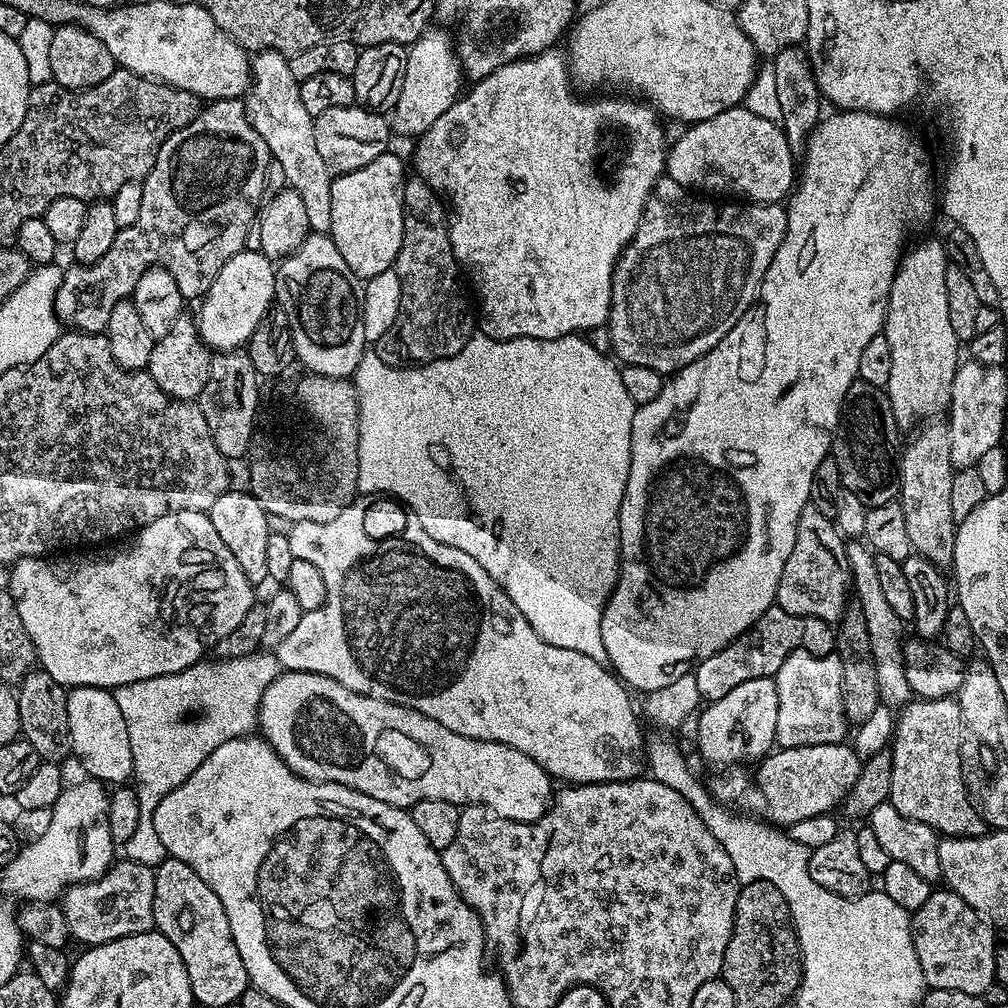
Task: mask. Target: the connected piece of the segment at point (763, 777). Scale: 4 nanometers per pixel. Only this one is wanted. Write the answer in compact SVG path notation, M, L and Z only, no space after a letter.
M848 742L777 747L759 761L758 767L755 815L773 826L791 826L831 813L831 808L835 804L837 807L846 798L854 782L858 782L862 756Z

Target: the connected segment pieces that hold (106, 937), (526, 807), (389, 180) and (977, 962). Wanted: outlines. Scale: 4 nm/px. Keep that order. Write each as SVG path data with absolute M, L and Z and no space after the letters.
M120 858L99 880L72 885L62 897L62 909L71 939L91 946L153 931L155 877L155 871L150 866Z
M284 670L281 671L278 678L274 678L274 682L270 686L266 686L266 694L262 694L262 702L260 703L258 732L259 735L264 737L265 742L282 758L282 762L286 762L286 766L290 766L294 775L300 776L304 780L335 782L335 784L358 790L362 794L370 794L370 798L378 798L378 802L386 802L395 808L408 810L411 809L413 804L422 802L426 798L442 798L442 802L454 802L461 806L485 804L489 812L494 812L502 818L510 818L529 824L544 815L544 811L548 808L554 795L553 777L548 775L548 771L542 765L534 762L534 758L526 758L526 754L522 754L505 744L490 744L478 742L474 738L466 738L465 736L454 736L450 730L437 726L433 720L426 718L426 714L422 714L418 710L396 704L393 700L383 700L366 694L358 694L354 690L346 690L346 686L342 686L342 682L334 682L334 678L314 674L313 672L289 672Z
M389 150L358 170L341 172L330 186L330 235L346 266L361 281L391 269L402 246L404 229L404 164Z
M934 890L922 906L911 913L914 954L922 966L928 988L963 990L966 994L983 996L996 983L994 950L997 933L957 892Z

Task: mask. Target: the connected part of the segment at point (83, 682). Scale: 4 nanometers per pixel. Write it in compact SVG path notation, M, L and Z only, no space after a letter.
M194 510L171 512L150 522L145 528L139 529L127 542L120 542L115 546L104 546L99 550L81 551L77 555L80 556L77 560L72 556L75 555L64 554L59 558L49 558L47 555L22 556L11 565L7 586L8 593L18 606L22 626L26 626L26 634L30 634L30 642L34 642L39 667L46 674L50 674L54 682L63 684L69 690L82 686L115 690L130 682L142 682L146 678L174 674L186 670L191 664L199 664L205 659L204 651L207 648L209 651L222 638L226 638L226 634L230 634L230 630L234 630L234 626L238 626L238 622L246 618L246 614L258 600L257 589L248 581L246 574L242 574L242 566L238 566L234 554L230 554L230 549L227 548L226 542L222 542L218 530L214 530L214 522L210 522L207 512Z

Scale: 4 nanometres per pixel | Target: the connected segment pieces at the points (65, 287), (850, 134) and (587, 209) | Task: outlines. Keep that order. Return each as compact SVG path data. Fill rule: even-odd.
M243 99L214 100L201 107L200 112L182 130L171 132L158 150L158 158L142 183L142 207L138 219L120 229L110 250L93 264L71 265L64 273L62 286L56 295L56 316L61 325L77 332L103 333L110 322L110 314L118 302L129 299L138 286L138 278L154 266L165 268L178 282L178 290L185 301L196 302L205 296L218 278L218 270L226 266L234 254L245 251L244 244L258 220L262 201L266 196L266 170L273 160L266 142L254 130L248 117L248 105Z
M836 110L833 113L833 116L825 115L820 123L817 124L815 130L808 135L808 147L802 153L802 159L804 159L804 177L801 180L799 177L798 183L795 185L794 191L791 193L790 199L786 204L788 221L786 222L784 241L778 246L778 250L774 254L774 258L764 275L764 281L760 283L760 290L755 304L746 310L746 314L742 314L742 318L729 330L726 338L722 338L722 342L718 342L718 346L714 346L714 350L710 350L705 356L698 358L694 362L690 362L686 366L682 366L677 372L671 373L665 379L662 386L662 394L658 394L658 398L654 398L654 402L646 402L637 407L634 414L634 422L630 426L630 474L626 478L626 494L622 498L622 506L620 507L620 573L616 579L612 597L606 602L604 613L602 614L602 643L606 645L606 654L608 655L608 664L611 671L619 676L621 681L629 689L635 690L637 688L640 694L661 690L662 687L668 686L670 682L677 681L682 674L690 671L690 666L695 665L701 660L710 658L718 650L722 650L734 638L742 635L767 608L773 607L776 599L776 591L778 590L778 582L782 578L782 566L786 566L786 558L790 558L790 550L794 550L796 523L802 514L802 510L812 499L812 475L814 474L814 470L818 470L818 462L825 460L832 451L832 434L838 426L838 418L844 405L846 390L850 390L850 386L858 378L858 361L862 359L862 350L866 350L866 345L870 343L870 338L881 335L884 327L884 319L886 318L886 310L888 309L888 295L896 277L898 261L906 251L904 239L908 236L908 228L922 223L923 220L930 219L932 211L935 208L937 211L938 208L937 193L936 196L932 193L932 168L928 165L928 156L924 153L923 146L912 137L912 132L906 125L899 124L899 119L891 116L875 116L873 112Z
M556 51L539 52L536 56L527 56L525 60L515 60L494 70L486 78L475 81L471 85L472 89L469 92L467 89L454 102L454 106L450 106L450 110L442 114L442 118L438 118L438 122L434 122L434 126L430 126L430 130L423 132L415 141L415 175L421 180L427 180L431 188L438 194L443 194L450 205L450 215L447 217L450 246L456 255L456 263L467 275L468 272L472 275L472 284L480 295L478 312L479 315L480 312L484 315L483 335L495 340L553 340L559 336L588 334L591 328L603 329L610 314L612 275L616 262L624 252L624 247L634 238L648 197L666 172L664 124L660 113L643 99L621 98L616 94L604 94L601 100L579 100L572 93L573 85L570 83L565 53Z

